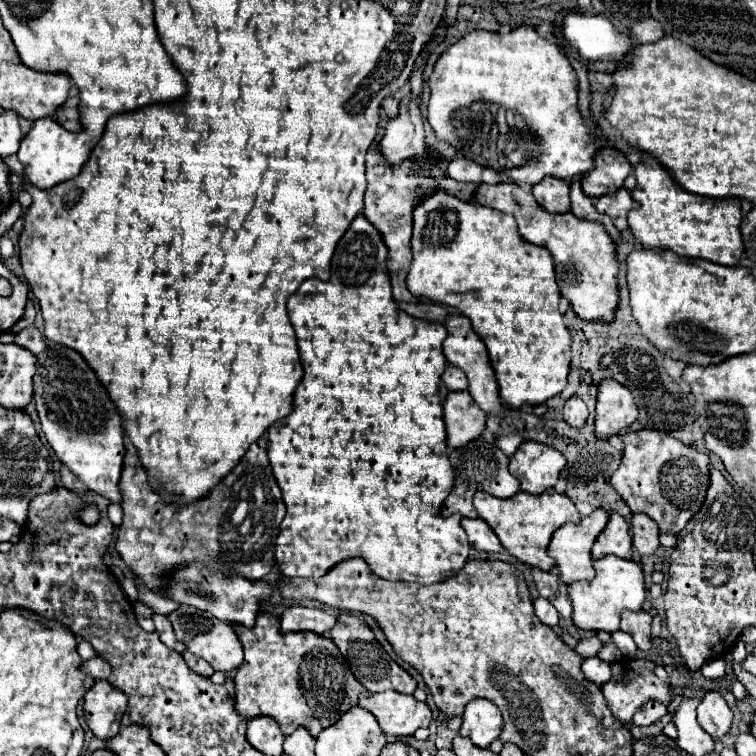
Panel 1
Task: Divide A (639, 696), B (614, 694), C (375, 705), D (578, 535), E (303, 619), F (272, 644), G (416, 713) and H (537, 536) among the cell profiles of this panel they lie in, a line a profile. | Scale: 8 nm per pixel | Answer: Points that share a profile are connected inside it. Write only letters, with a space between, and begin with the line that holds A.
A B
C G
D
E
F
H

